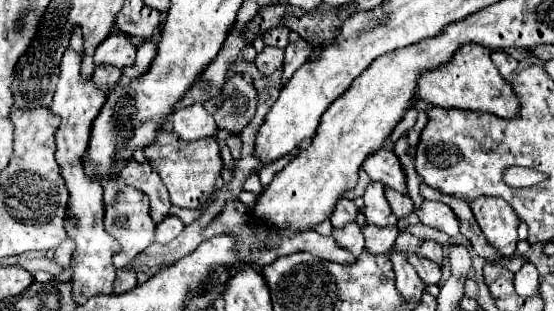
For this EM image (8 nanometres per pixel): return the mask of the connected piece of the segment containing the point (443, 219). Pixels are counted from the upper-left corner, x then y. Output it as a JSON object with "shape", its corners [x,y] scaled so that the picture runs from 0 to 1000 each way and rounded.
{"shape":[[[765,646],[751,672],[751,691],[758,698],[765,723],[801,743],[812,762],[823,762],[830,749],[830,711],[823,704],[819,678],[809,659],[801,659],[798,646]]]}

